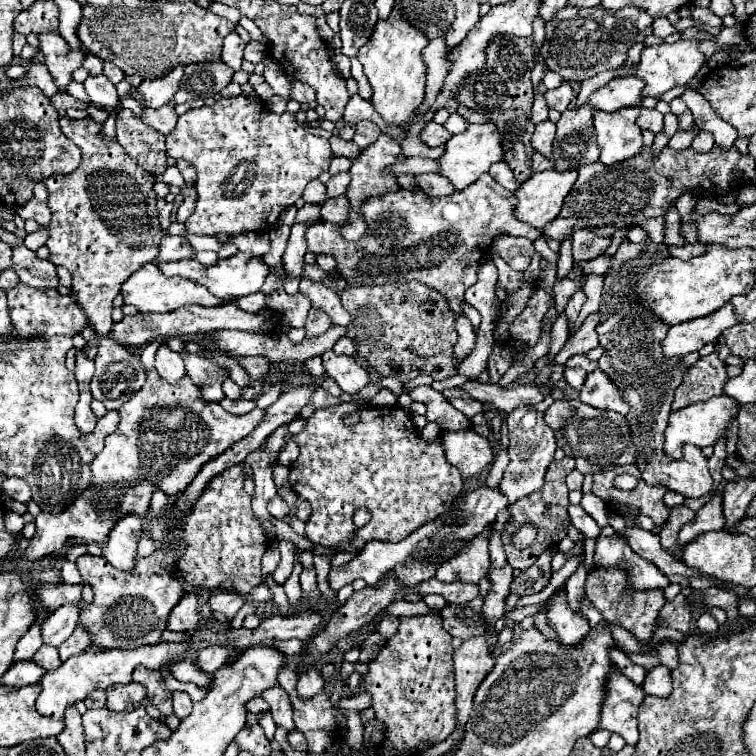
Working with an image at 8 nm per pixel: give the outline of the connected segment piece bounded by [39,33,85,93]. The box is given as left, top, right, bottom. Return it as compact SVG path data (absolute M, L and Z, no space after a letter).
M59 33L39 35L39 51L45 55L45 65L59 91L65 93L67 85L73 81L73 71L81 67L85 55L73 51Z

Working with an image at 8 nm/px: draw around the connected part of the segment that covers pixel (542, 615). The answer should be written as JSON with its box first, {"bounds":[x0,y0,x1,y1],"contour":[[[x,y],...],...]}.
{"bounds":[531,597,561,643],"contour":[[[549,597],[549,599],[541,605],[541,609],[539,609],[535,615],[531,615],[531,617],[533,617],[533,621],[535,621],[535,629],[537,629],[545,639],[561,643],[559,637],[557,637],[557,631],[553,631],[551,623],[549,623],[549,619],[547,619],[547,611],[551,609],[551,603],[553,603],[553,597]]]}

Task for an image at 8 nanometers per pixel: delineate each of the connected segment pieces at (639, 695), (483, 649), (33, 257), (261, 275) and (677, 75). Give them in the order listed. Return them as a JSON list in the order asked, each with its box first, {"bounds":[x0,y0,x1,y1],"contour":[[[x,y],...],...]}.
[{"bounds":[601,667,645,745],"contour":[[[611,667],[605,679],[605,699],[601,711],[601,729],[619,733],[627,745],[637,743],[637,711],[645,699],[641,687],[629,681],[619,667]]]},{"bounds":[453,639,493,725],"contour":[[[469,639],[453,653],[455,681],[457,681],[457,723],[465,725],[477,685],[491,671],[493,659],[485,639]]]},{"bounds":[13,247,59,289],"contour":[[[13,247],[13,269],[19,275],[21,283],[37,289],[55,289],[59,287],[57,265],[49,259],[39,259],[35,251],[27,247]]]},{"bounds":[159,253,269,301],"contour":[[[237,253],[233,257],[219,259],[215,265],[209,265],[209,267],[201,265],[195,259],[181,259],[181,261],[171,261],[171,263],[159,263],[159,269],[167,277],[181,275],[185,279],[199,283],[199,285],[205,285],[217,299],[227,299],[227,301],[235,299],[235,297],[257,293],[265,281],[265,277],[269,275],[269,267],[259,257],[247,257],[245,253]]]},{"bounds":[635,41,705,99],"contour":[[[675,41],[675,43],[661,43],[655,47],[645,47],[641,53],[641,61],[637,65],[637,73],[635,77],[643,79],[645,87],[641,91],[641,99],[645,97],[659,97],[663,93],[667,93],[669,89],[677,87],[677,85],[685,85],[689,79],[693,79],[697,75],[697,71],[701,69],[701,65],[705,63],[703,53],[697,49],[697,41]]]}]

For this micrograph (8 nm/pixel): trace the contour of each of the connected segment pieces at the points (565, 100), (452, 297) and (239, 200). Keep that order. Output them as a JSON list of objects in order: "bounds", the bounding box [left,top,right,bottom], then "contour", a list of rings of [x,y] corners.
[{"bounds":[545,81,573,111],"contour":[[[563,81],[557,89],[551,89],[551,91],[545,91],[545,99],[549,105],[555,105],[555,101],[561,101],[561,111],[565,111],[569,107],[569,101],[573,97],[573,87],[569,81]]]},{"bounds":[305,173,543,313],"contour":[[[487,173],[481,175],[475,183],[471,183],[469,187],[465,187],[463,191],[449,195],[449,197],[435,197],[429,199],[425,197],[423,191],[405,191],[399,189],[397,193],[387,193],[387,195],[379,195],[377,199],[371,197],[369,201],[363,203],[363,215],[365,221],[371,229],[371,235],[363,241],[357,243],[347,243],[343,241],[339,227],[335,227],[333,223],[327,221],[317,221],[315,225],[311,225],[305,235],[307,235],[307,245],[309,251],[315,255],[331,255],[335,259],[339,259],[339,269],[341,269],[341,279],[347,285],[379,285],[395,279],[405,279],[405,281],[421,281],[427,283],[431,287],[435,287],[437,291],[441,291],[447,301],[451,303],[451,309],[461,313],[461,305],[463,305],[463,295],[465,291],[477,281],[477,263],[483,259],[485,247],[489,251],[489,245],[493,241],[493,237],[497,233],[509,233],[509,235],[521,235],[527,237],[531,241],[535,241],[537,237],[541,237],[543,233],[527,223],[521,223],[513,217],[513,207],[515,205],[515,197],[511,191],[507,191],[505,187],[499,187]]]},{"bounds":[167,95,331,235],"contour":[[[243,95],[235,97],[235,99],[219,99],[213,107],[201,107],[201,109],[191,109],[187,111],[185,115],[179,117],[175,129],[167,135],[167,155],[169,157],[175,157],[175,159],[185,159],[189,161],[195,169],[197,169],[197,181],[195,181],[195,189],[197,189],[197,207],[193,211],[193,215],[185,221],[185,229],[187,233],[195,233],[195,235],[217,235],[217,233],[227,233],[227,235],[237,235],[237,233],[249,233],[249,231],[269,231],[271,227],[277,225],[277,219],[279,219],[279,213],[287,207],[287,205],[293,205],[301,195],[303,195],[303,189],[309,181],[317,179],[323,171],[329,169],[329,163],[331,163],[331,147],[329,147],[329,141],[325,137],[317,137],[317,135],[311,135],[303,125],[299,125],[295,121],[295,115],[291,113],[283,113],[283,115],[275,115],[271,113],[269,109],[263,107],[261,101],[251,101]]]}]

